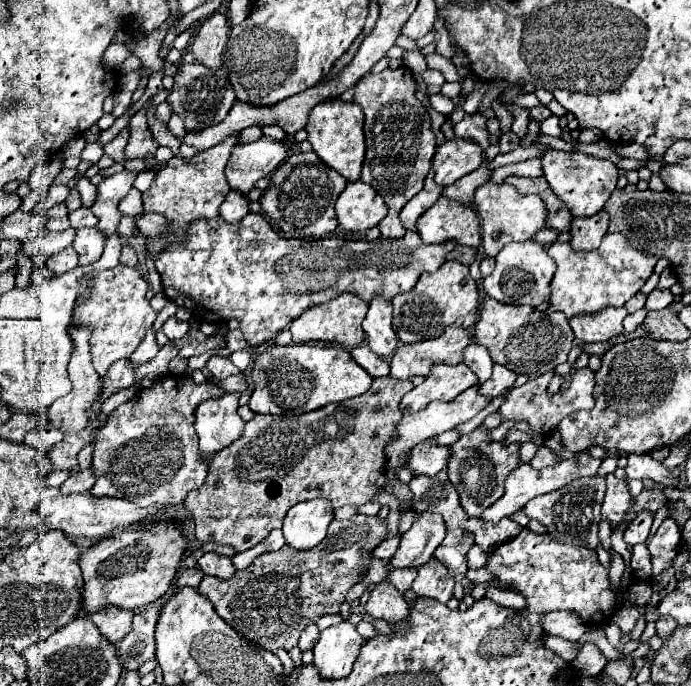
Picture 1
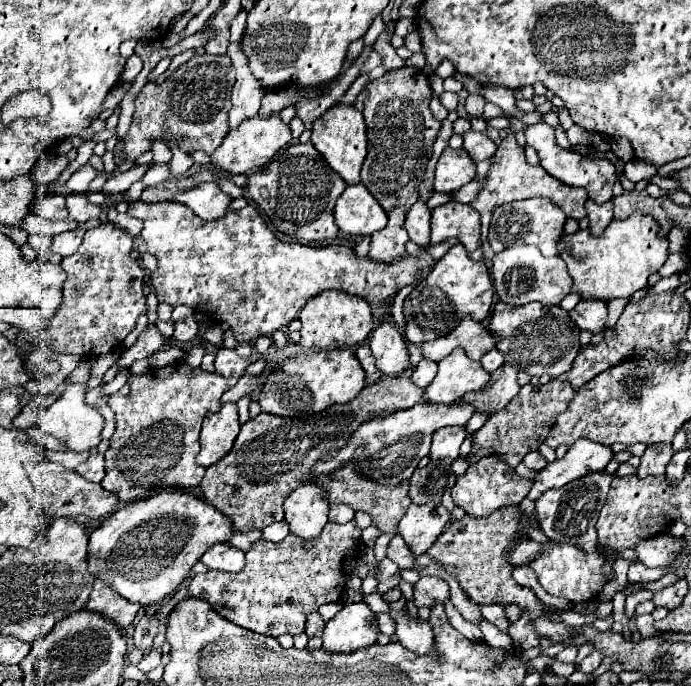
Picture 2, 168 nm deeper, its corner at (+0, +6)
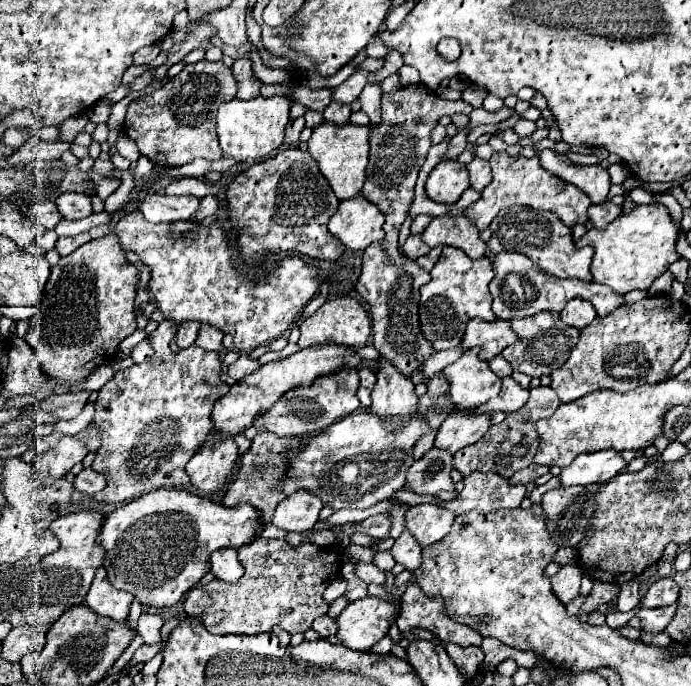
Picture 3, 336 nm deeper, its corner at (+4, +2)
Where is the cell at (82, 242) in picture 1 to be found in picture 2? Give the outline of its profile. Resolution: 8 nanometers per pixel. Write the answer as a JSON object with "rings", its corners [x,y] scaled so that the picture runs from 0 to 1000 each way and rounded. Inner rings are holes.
{"rings":[[[149,325],[129,334],[111,369],[88,380],[97,407],[91,413],[91,442],[62,477],[68,506],[80,515],[106,517],[146,517],[175,506],[178,494],[195,480],[198,462],[213,453],[207,430],[210,392],[190,378],[190,360],[192,345],[184,337]]]}

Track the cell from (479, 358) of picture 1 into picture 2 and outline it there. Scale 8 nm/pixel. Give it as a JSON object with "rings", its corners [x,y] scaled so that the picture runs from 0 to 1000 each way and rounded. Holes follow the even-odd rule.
{"rings":[[[711,509],[708,515],[702,515],[702,517],[696,520],[696,529],[699,529],[699,538],[702,538],[705,544],[713,544],[716,538],[722,538],[722,535],[731,529],[731,517],[728,517],[725,512],[719,512],[719,509]]]}

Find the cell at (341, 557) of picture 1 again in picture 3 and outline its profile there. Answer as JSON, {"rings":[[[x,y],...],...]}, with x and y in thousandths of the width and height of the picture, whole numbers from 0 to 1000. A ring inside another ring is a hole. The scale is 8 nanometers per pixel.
{"rings":[[[372,783],[349,797],[349,824],[355,829],[355,838],[343,850],[326,850],[308,844],[300,853],[279,856],[265,876],[265,888],[271,891],[271,897],[291,899],[297,917],[311,926],[331,926],[331,923],[378,926],[389,923],[398,911],[427,926],[427,923],[441,923],[450,914],[453,902],[473,894],[476,879],[467,873],[467,862],[491,835],[493,803],[488,797],[459,797],[459,794],[418,797],[418,792],[412,792],[410,786]]]}

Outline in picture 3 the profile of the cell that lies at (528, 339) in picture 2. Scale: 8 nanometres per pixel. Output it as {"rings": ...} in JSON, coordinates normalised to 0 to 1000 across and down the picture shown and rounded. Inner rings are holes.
{"rings":[[[786,453],[768,462],[757,462],[757,465],[740,465],[737,471],[748,488],[748,497],[731,506],[725,517],[737,526],[737,532],[745,541],[754,541],[766,550],[797,547],[803,538],[809,538],[821,526],[826,509],[835,503],[835,494],[838,494],[838,480],[821,477],[803,453]]]}

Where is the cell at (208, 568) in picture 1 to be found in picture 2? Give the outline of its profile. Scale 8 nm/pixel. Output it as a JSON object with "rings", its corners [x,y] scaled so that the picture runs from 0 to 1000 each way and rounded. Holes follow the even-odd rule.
{"rings":[[[308,794],[294,812],[291,818],[311,832],[323,832],[323,835],[346,835],[355,824],[355,806],[337,794]]]}

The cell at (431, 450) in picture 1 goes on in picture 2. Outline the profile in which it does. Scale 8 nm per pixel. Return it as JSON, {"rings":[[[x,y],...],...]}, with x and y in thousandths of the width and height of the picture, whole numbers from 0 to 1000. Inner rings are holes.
{"rings":[[[673,620],[667,622],[641,622],[630,628],[624,649],[624,669],[661,669],[667,646],[679,637]]]}

